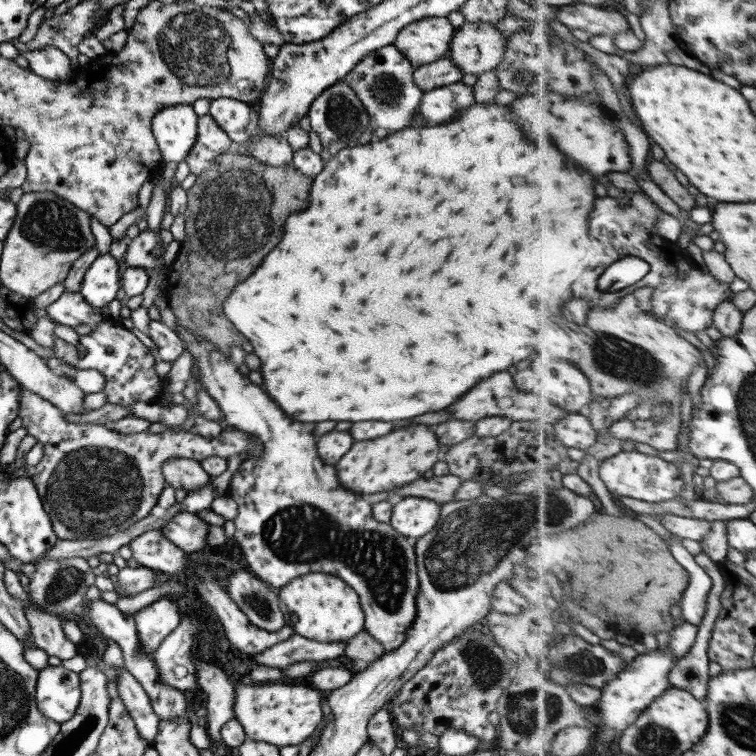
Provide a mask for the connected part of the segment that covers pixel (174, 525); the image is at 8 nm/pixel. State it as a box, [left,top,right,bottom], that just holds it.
[157,511,209,553]

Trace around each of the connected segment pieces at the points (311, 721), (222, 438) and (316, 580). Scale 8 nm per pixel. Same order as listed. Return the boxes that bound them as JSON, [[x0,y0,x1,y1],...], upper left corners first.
[[234,680,323,748],[17,384,263,540],[277,574,364,642]]

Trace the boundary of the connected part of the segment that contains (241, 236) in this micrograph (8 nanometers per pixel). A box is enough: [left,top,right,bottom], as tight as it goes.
[166,150,312,358]

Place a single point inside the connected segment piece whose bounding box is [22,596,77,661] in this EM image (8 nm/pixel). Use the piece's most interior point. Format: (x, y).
(46, 629)

